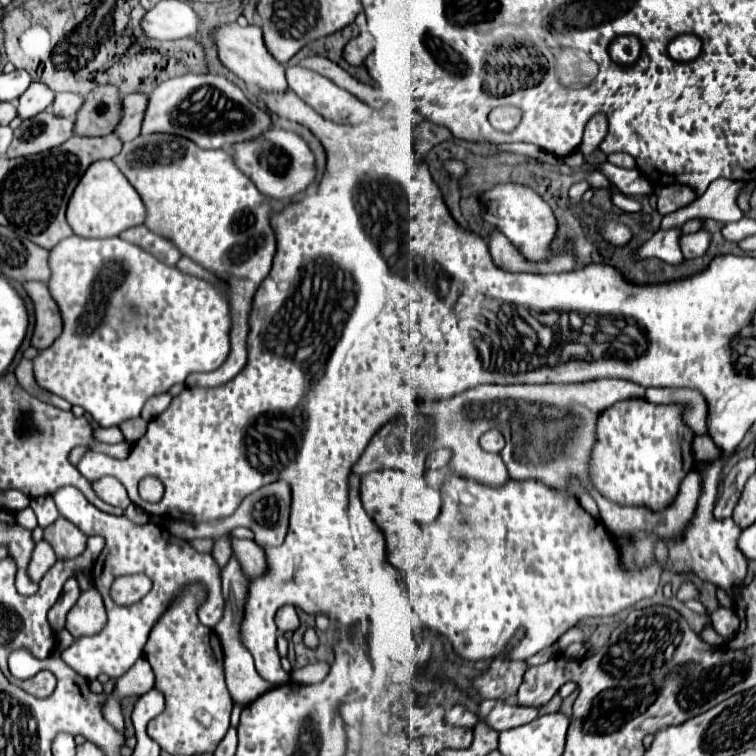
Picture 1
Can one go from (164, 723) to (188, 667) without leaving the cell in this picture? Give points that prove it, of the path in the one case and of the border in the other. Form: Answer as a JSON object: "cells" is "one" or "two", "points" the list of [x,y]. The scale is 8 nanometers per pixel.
{"cells":"one","points":[[192,702]]}

